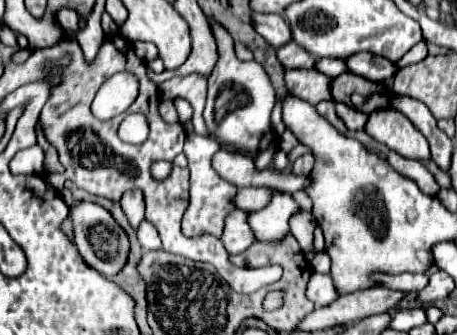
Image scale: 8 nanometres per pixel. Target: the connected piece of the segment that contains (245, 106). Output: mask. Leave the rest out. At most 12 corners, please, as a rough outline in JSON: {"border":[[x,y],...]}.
{"border":[[210,26],[218,62],[204,122],[258,156],[276,136],[270,76],[236,58],[230,32]]}

